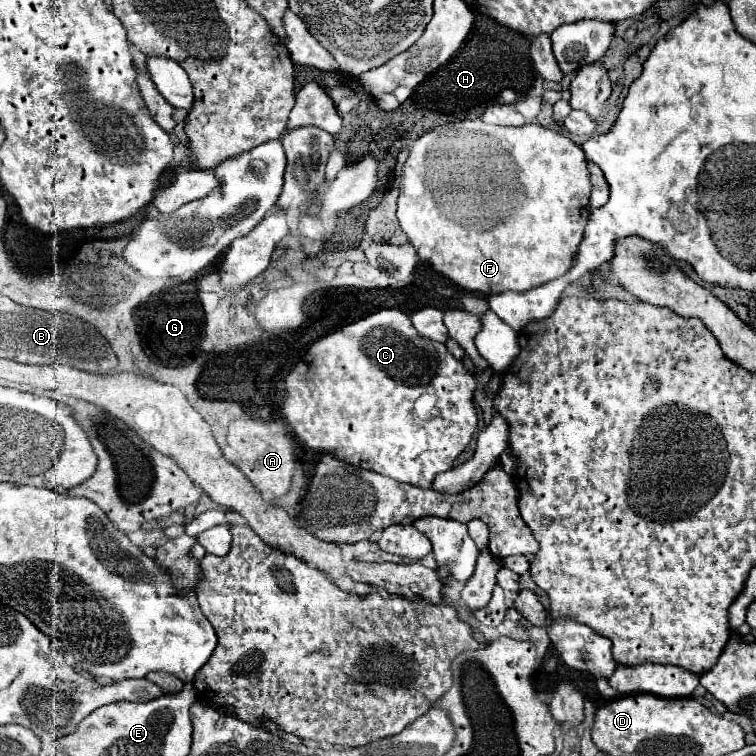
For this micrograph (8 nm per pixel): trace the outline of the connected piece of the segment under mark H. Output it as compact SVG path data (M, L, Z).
M474 23L462 39L460 47L450 55L450 59L432 71L416 89L414 95L404 101L396 111L382 111L376 105L376 99L366 95L358 83L356 77L346 75L342 71L314 71L310 67L298 67L296 65L296 91L300 83L316 81L318 85L324 83L324 91L330 95L330 99L336 103L336 109L344 121L342 131L336 135L336 149L340 149L348 163L354 165L358 157L370 155L378 161L378 177L390 179L392 169L396 165L396 155L400 149L414 143L420 135L426 131L450 123L450 121L462 121L462 119L476 119L482 115L482 111L498 103L500 93L504 89L512 89L516 95L524 95L532 83L534 83L534 69L528 55L530 41L516 31L504 27L504 43L486 43L482 35L474 31Z

